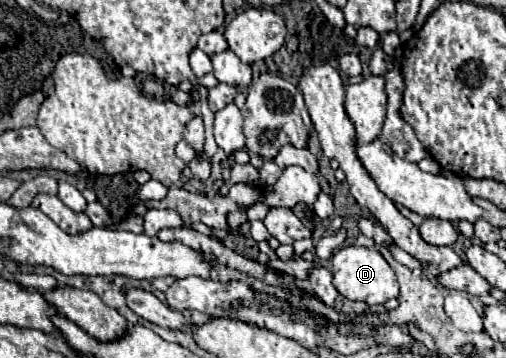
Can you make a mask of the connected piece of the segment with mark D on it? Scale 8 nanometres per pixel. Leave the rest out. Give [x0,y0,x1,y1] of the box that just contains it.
[332,246,398,306]

